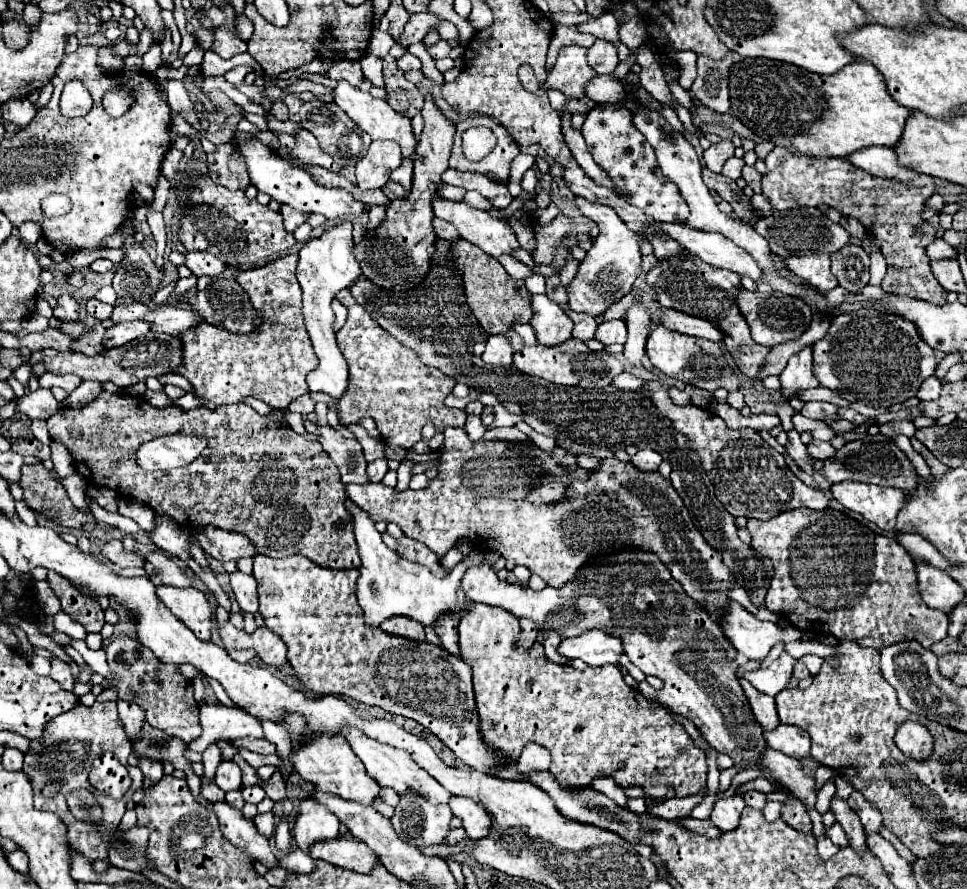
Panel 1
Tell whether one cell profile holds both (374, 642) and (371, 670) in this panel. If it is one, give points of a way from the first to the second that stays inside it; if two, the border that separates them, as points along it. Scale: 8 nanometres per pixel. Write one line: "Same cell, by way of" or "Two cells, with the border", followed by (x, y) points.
Same cell, by way of (374, 656)

